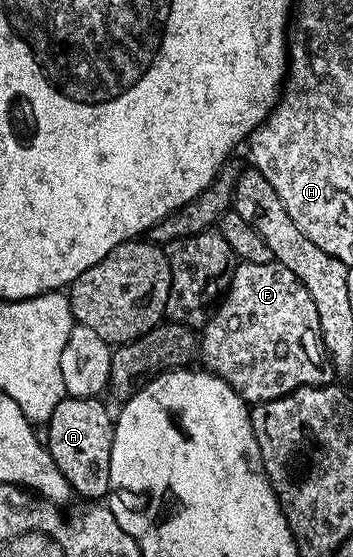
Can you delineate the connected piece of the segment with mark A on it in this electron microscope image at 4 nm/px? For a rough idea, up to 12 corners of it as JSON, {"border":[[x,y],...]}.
{"border":[[65,397],[46,447],[70,489],[109,495],[114,417]]}

